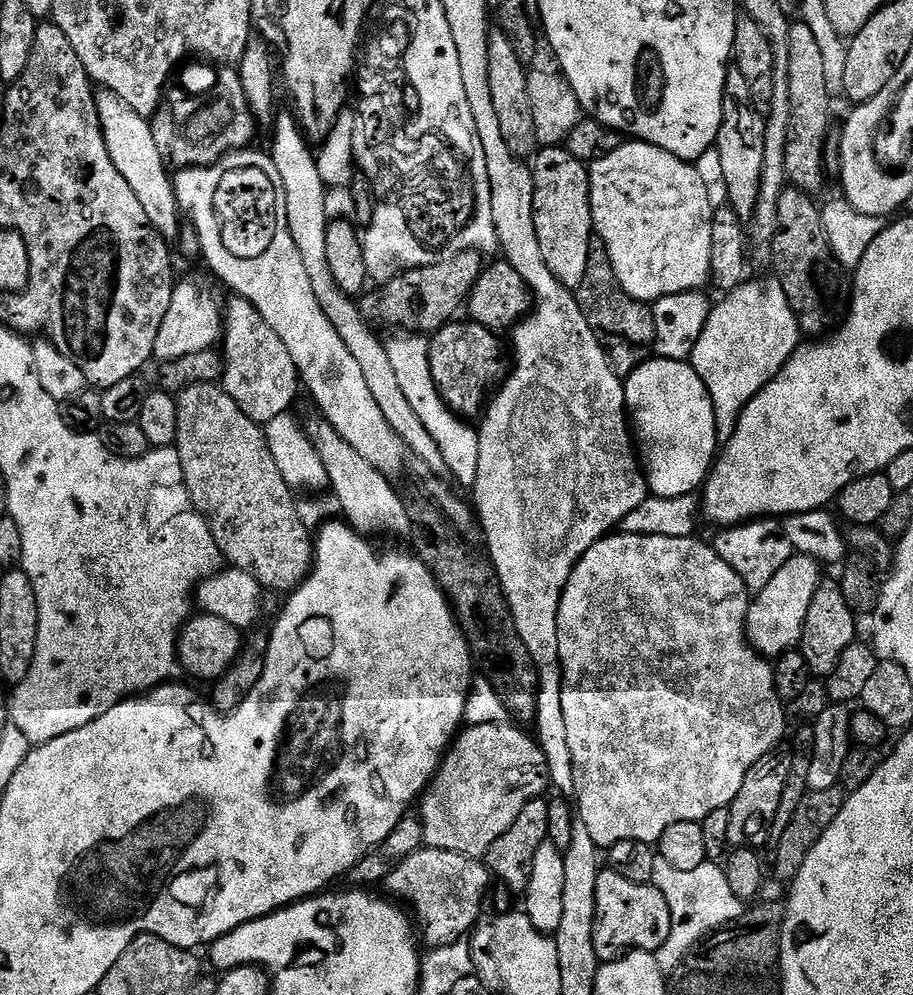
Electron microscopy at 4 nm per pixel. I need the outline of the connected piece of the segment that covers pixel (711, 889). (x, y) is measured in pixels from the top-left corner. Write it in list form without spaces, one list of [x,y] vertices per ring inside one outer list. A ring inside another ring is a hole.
[[[657,858],[652,883],[666,898],[666,906],[670,906],[670,938],[654,953],[660,971],[665,974],[671,974],[701,940],[733,924],[746,911],[745,901],[730,890],[724,868],[716,862],[706,862],[695,870],[674,870],[670,862]]]

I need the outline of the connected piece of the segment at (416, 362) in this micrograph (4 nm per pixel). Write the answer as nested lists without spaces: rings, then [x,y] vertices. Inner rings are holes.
[[[396,334],[391,341],[387,341],[388,357],[390,363],[396,367],[398,386],[406,394],[406,402],[410,402],[414,414],[422,418],[422,426],[430,430],[430,438],[438,444],[442,458],[446,462],[450,476],[453,476],[464,490],[471,489],[473,482],[478,478],[478,432],[471,423],[465,422],[457,416],[440,396],[430,374],[430,354],[428,353],[429,341],[420,334]]]

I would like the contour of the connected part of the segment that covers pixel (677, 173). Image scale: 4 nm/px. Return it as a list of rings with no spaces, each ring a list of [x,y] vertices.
[[[643,140],[621,143],[606,158],[596,160],[588,168],[590,202],[592,203],[592,226],[600,237],[606,254],[612,263],[614,274],[636,300],[655,302],[683,292],[695,292],[709,283],[710,226],[714,211],[710,194],[698,178],[695,163],[678,158],[666,150]]]

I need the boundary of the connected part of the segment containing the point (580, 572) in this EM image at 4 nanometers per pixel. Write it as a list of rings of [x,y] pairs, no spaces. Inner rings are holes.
[[[609,534],[604,539],[599,540],[574,566],[570,578],[564,587],[564,593],[558,606],[558,658],[560,659],[560,669],[562,670],[562,715],[566,717],[566,742],[570,742],[570,758],[574,758],[574,808],[578,813],[579,823],[590,830],[590,838],[601,850],[607,850],[612,845],[623,840],[641,840],[647,844],[655,845],[662,838],[662,834],[670,826],[678,822],[703,822],[714,810],[727,808],[734,802],[738,790],[742,790],[742,782],[746,782],[746,774],[758,758],[762,758],[767,752],[772,751],[781,743],[780,739],[784,736],[784,708],[785,701],[780,699],[778,690],[774,686],[774,674],[772,673],[772,664],[765,657],[761,656],[751,644],[748,643],[748,634],[746,625],[748,623],[748,606],[750,603],[750,593],[748,587],[718,558],[715,547],[711,543],[703,544],[696,540],[695,535],[686,538],[666,538],[665,536],[626,536],[623,534]]]

